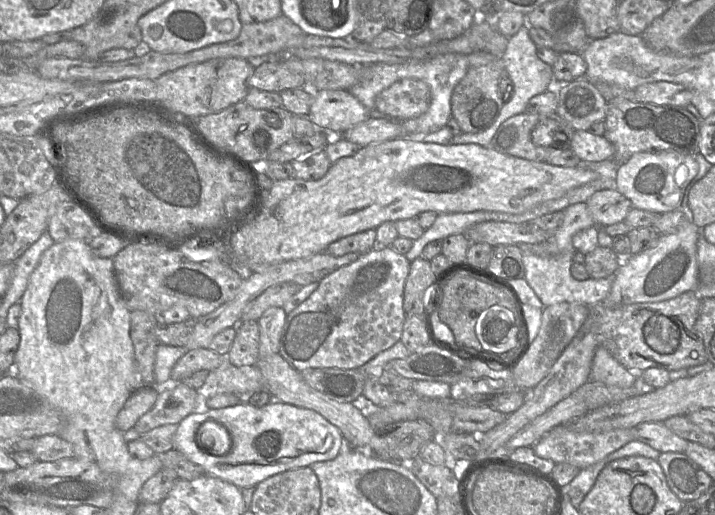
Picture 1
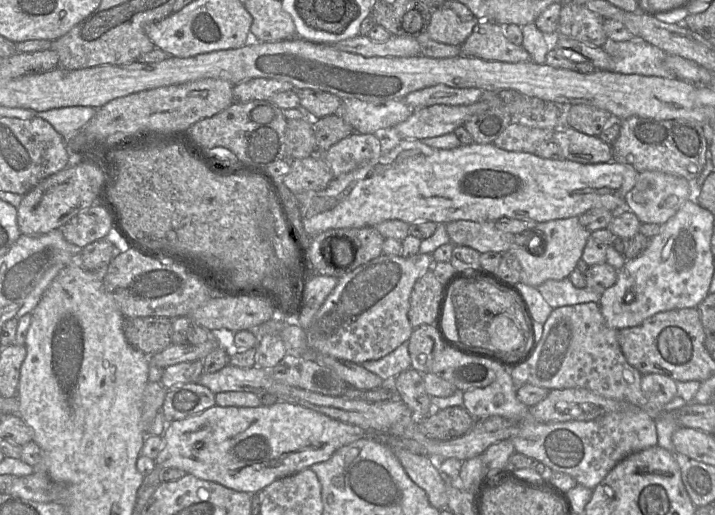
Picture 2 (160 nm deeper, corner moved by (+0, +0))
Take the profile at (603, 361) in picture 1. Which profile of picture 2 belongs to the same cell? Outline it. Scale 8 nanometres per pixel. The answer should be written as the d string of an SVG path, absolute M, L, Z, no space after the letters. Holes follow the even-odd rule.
M596 302L553 309L543 324L542 336L533 356L510 370L511 378L516 387L531 384L548 390L586 388L607 398L644 407L642 374L627 362L618 343L617 331L606 325Z

